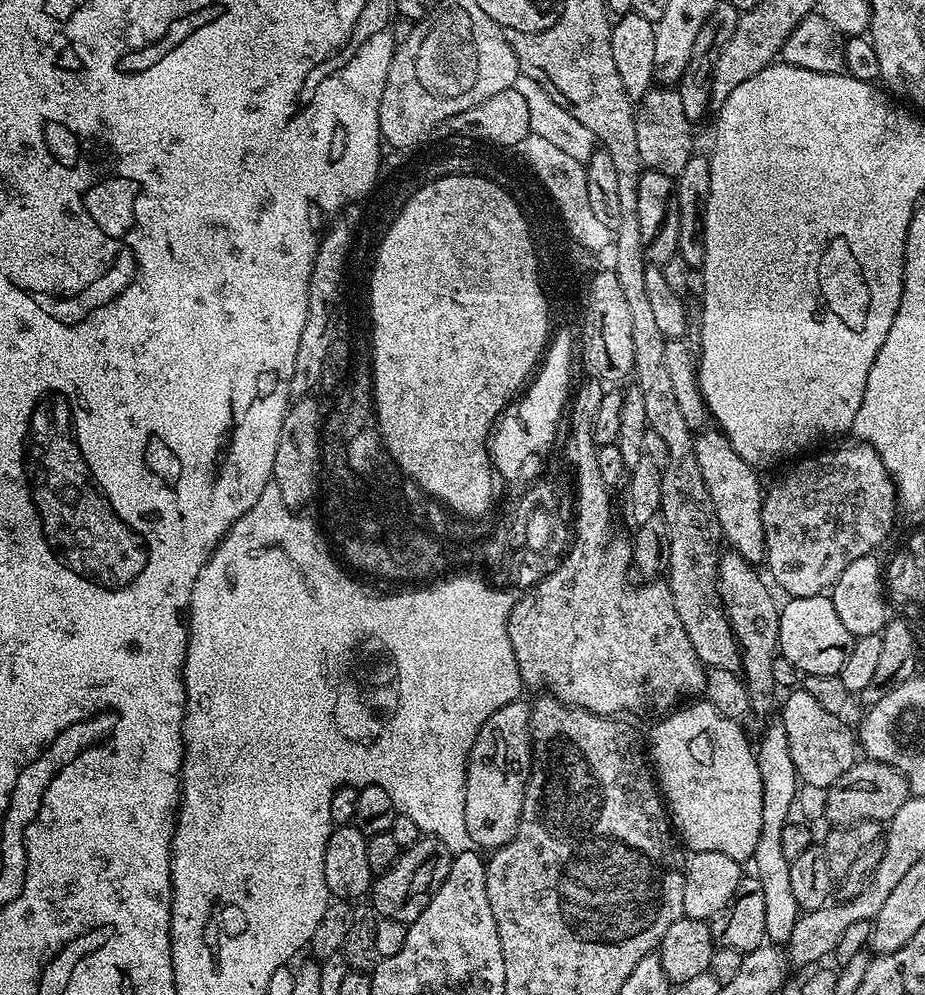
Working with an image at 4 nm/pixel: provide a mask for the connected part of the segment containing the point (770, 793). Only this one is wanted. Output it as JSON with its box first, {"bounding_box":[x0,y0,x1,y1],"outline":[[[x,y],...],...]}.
{"bounding_box":[752,722,800,946],"outline":[[[773,722],[772,725],[769,723],[765,727],[756,753],[763,786],[762,833],[759,835],[757,846],[755,846],[752,866],[756,868],[754,875],[757,880],[762,882],[762,892],[765,895],[767,941],[773,945],[782,946],[788,942],[800,917],[800,909],[791,890],[791,861],[782,851],[781,838],[782,830],[791,819],[790,812],[793,812],[795,807],[800,779],[793,759],[790,757],[789,739],[786,738],[783,724]]]}

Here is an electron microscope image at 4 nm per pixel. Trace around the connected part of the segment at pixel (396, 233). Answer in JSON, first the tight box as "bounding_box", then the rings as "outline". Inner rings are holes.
{"bounding_box":[372,180,550,518],"outline":[[[443,180],[440,185],[433,185],[433,187],[427,188],[424,193],[420,192],[419,196],[416,196],[416,199],[409,204],[407,211],[404,211],[404,215],[396,220],[395,227],[392,228],[387,240],[384,240],[384,252],[380,252],[380,268],[376,268],[376,285],[372,287],[372,304],[376,316],[377,392],[379,393],[382,426],[386,429],[389,443],[394,445],[396,459],[400,460],[400,464],[405,465],[405,469],[411,472],[412,476],[416,476],[416,480],[420,480],[420,484],[424,484],[425,495],[439,501],[449,513],[460,518],[484,518],[487,517],[487,512],[490,512],[492,508],[490,488],[493,470],[492,460],[488,457],[488,431],[492,428],[492,423],[498,418],[498,414],[503,412],[516,399],[521,389],[529,383],[550,339],[544,335],[544,300],[540,300],[540,288],[536,288],[536,276],[532,276],[532,252],[528,252],[528,238],[528,236],[524,236],[524,220],[520,220],[520,212],[516,212],[512,200],[508,200],[508,196],[504,196],[504,192],[492,188],[492,184],[484,184],[483,181],[456,183],[454,180]]]}

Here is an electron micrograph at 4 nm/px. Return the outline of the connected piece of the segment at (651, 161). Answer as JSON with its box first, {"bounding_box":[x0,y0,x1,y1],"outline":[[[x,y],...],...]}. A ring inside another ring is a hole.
{"bounding_box":[634,86,694,178],"outline":[[[654,86],[638,101],[634,108],[636,121],[634,122],[634,138],[638,138],[638,154],[640,163],[645,169],[661,172],[673,178],[680,175],[680,171],[686,167],[686,162],[694,155],[692,148],[693,121],[686,118],[682,110],[682,98],[679,91],[672,86]]]}

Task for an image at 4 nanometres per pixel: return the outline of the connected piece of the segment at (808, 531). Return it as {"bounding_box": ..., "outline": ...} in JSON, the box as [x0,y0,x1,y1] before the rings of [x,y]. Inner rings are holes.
{"bounding_box":[762,442,898,598],"outline":[[[851,442],[852,444],[848,444],[845,448],[832,448],[829,452],[820,452],[817,456],[808,456],[805,455],[803,458],[805,460],[800,460],[796,465],[793,466],[792,469],[789,470],[788,473],[785,474],[784,477],[781,478],[780,481],[777,482],[776,485],[771,489],[770,487],[764,493],[764,505],[762,506],[762,530],[766,534],[766,568],[769,568],[772,571],[772,576],[776,579],[776,584],[781,588],[782,591],[785,592],[785,597],[791,598],[797,596],[798,598],[810,598],[811,596],[819,596],[821,594],[827,593],[829,589],[831,589],[832,585],[836,583],[836,580],[842,574],[842,570],[846,570],[846,566],[850,566],[850,562],[854,562],[854,558],[862,558],[863,556],[873,555],[877,550],[876,548],[880,548],[884,544],[884,539],[887,538],[888,535],[892,532],[892,527],[896,524],[896,508],[898,509],[898,493],[896,490],[896,484],[892,480],[892,475],[886,470],[886,466],[882,462],[882,458],[876,453],[876,451],[871,448],[866,443],[863,442]]]}

